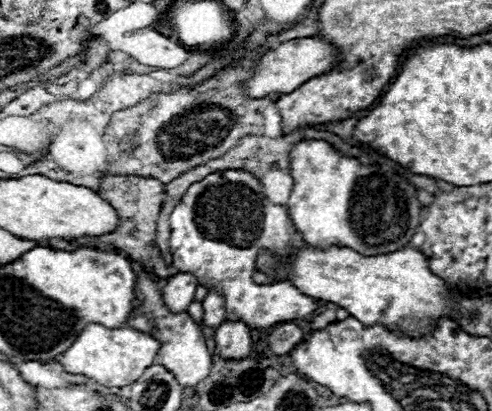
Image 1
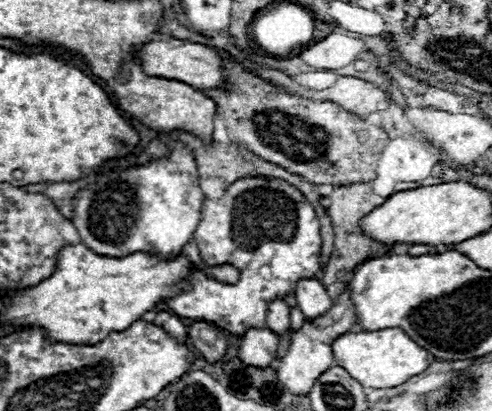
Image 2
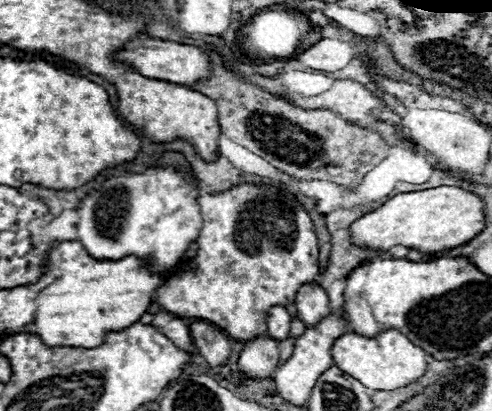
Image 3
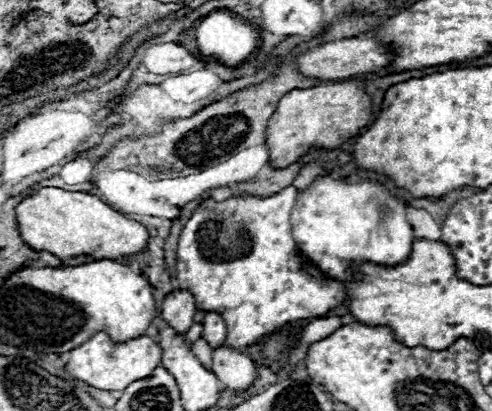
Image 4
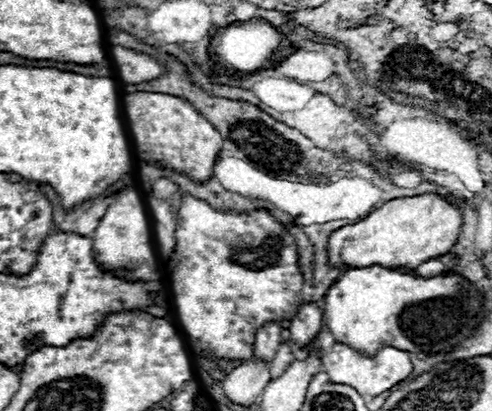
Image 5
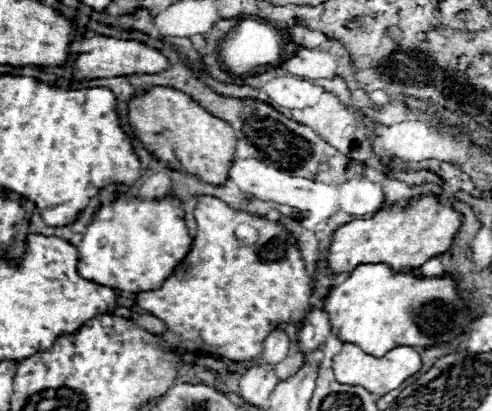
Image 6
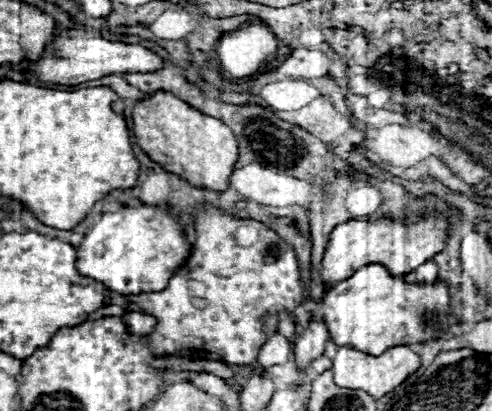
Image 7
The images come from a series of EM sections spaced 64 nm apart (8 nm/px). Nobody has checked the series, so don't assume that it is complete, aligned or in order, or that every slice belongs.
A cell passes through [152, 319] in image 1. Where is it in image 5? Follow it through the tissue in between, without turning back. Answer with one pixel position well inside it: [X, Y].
[281, 403]

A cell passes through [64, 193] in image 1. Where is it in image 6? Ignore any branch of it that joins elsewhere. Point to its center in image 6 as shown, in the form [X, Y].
[405, 239]

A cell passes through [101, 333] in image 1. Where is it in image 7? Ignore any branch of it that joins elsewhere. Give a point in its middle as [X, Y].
[353, 370]

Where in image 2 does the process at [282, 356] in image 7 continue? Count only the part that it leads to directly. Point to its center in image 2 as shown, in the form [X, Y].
[278, 322]

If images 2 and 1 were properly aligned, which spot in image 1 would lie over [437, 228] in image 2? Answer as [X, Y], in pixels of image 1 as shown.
[54, 228]

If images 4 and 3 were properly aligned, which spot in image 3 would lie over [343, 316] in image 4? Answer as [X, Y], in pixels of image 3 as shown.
[148, 316]

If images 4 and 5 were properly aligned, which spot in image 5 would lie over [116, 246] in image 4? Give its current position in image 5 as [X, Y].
[366, 250]

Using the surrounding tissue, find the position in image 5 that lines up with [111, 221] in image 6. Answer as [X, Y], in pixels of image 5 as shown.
[129, 214]

